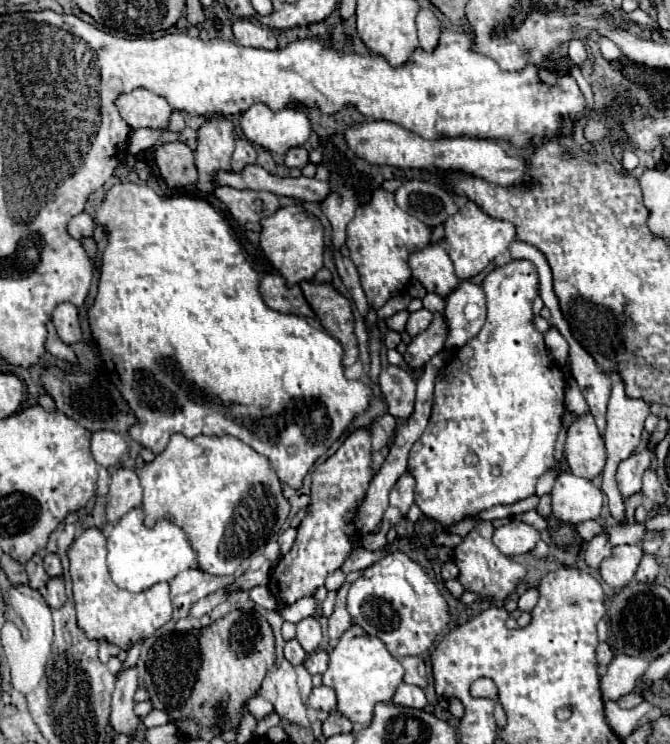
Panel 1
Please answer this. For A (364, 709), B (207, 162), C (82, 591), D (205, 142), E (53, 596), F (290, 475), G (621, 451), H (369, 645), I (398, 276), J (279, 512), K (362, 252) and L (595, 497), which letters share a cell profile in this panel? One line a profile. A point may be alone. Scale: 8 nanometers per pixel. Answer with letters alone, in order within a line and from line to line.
A H
B D
C
E
F
G
I K
J
L

